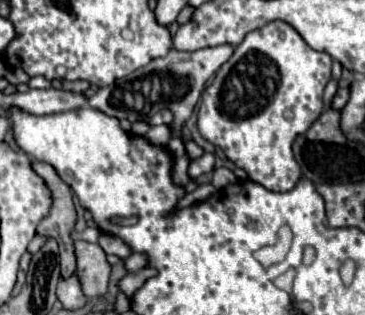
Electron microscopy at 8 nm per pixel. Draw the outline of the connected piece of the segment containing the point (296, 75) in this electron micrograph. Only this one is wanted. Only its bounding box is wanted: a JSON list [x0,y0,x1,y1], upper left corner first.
[197,21,331,191]

